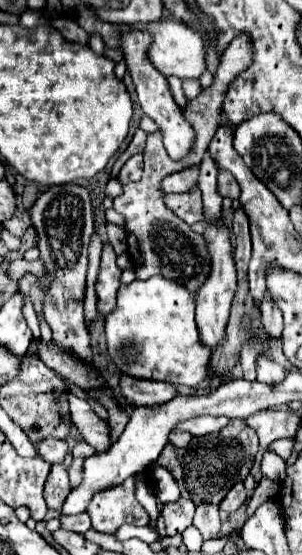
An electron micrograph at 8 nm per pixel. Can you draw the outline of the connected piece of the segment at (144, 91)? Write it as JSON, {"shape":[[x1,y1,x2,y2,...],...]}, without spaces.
{"shape":[[123,27,121,31,123,31,123,43,121,43,123,55,125,55,125,61,127,61,127,69,129,69,131,77,133,77,135,89,137,89,141,109,163,131,163,143,165,143,167,153,171,155,171,159,181,159,193,145,193,139,195,139,193,127,183,119,181,107,177,107,177,103,173,101,165,77,145,59,145,51,147,51,147,45,149,45,149,35,141,33,141,31,127,31,127,27]]}

